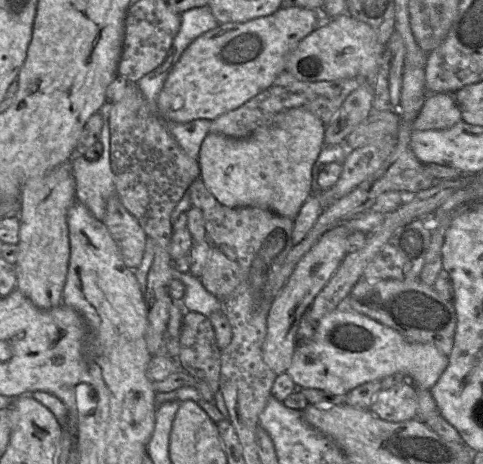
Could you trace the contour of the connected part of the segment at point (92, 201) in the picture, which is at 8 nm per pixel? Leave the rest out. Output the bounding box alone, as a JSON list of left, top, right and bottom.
[70,103,115,220]

